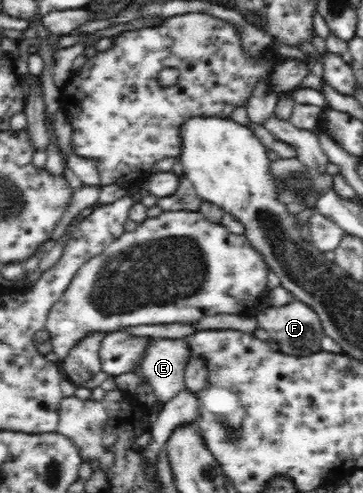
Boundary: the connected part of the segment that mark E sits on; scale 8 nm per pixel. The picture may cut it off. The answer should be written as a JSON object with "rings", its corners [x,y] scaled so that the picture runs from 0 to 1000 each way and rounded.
{"rings":[[[416,686],[388,728],[394,771],[427,799],[441,824],[507,793],[507,753],[526,730],[504,688]]]}

